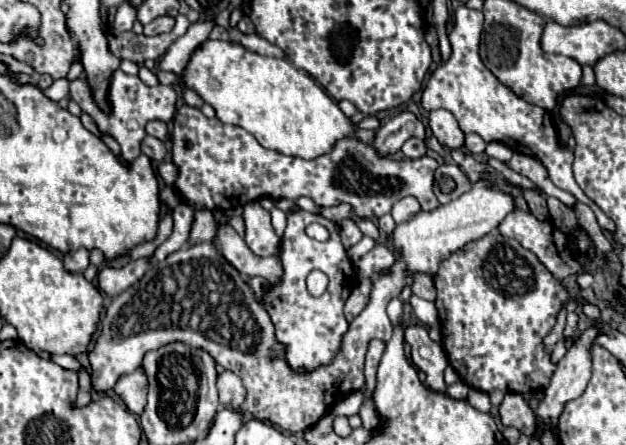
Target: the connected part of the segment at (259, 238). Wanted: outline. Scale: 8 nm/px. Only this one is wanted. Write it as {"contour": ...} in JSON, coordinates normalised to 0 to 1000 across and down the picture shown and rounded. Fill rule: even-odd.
{"contour":[[[401,452],[388,465],[388,492],[391,492],[391,546],[395,555],[414,573],[442,573],[449,537],[439,528],[433,510],[430,474],[417,465],[414,452]]]}

